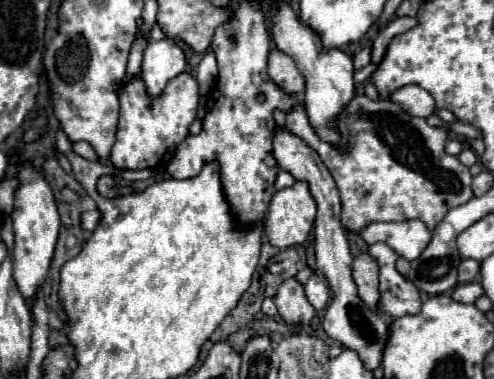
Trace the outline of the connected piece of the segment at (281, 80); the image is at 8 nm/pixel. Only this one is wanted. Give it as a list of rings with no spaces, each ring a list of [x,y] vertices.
[[[274,49],[270,53],[270,59],[268,59],[268,77],[276,85],[280,85],[280,89],[284,89],[284,93],[288,93],[288,95],[304,91],[304,77],[296,69],[292,57],[288,57],[286,53],[282,53],[278,49]]]

